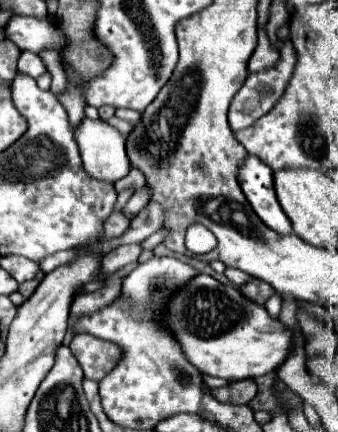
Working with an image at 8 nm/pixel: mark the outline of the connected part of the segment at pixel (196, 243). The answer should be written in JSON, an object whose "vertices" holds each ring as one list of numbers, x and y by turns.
{"vertices":[[192,224,186,230,186,248,192,254,206,254,216,246,216,238,212,236,212,232,208,232,208,228,204,228,204,224]]}

